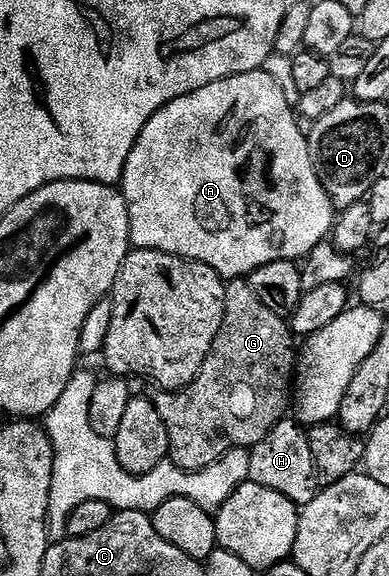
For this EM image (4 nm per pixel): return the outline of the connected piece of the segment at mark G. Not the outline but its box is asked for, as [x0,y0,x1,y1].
[153,279,297,472]

